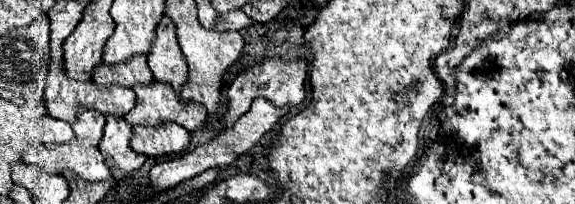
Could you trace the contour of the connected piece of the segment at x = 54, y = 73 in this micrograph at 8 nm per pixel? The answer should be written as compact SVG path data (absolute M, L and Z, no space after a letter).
M50 67L48 79L46 79L46 105L52 117L56 119L64 119L68 123L74 121L76 117L76 107L84 105L84 107L94 107L98 111L102 111L104 115L126 115L136 103L136 95L132 89L128 87L94 87L92 79L90 83L74 83L74 79L68 79L66 71L62 71L62 67Z

